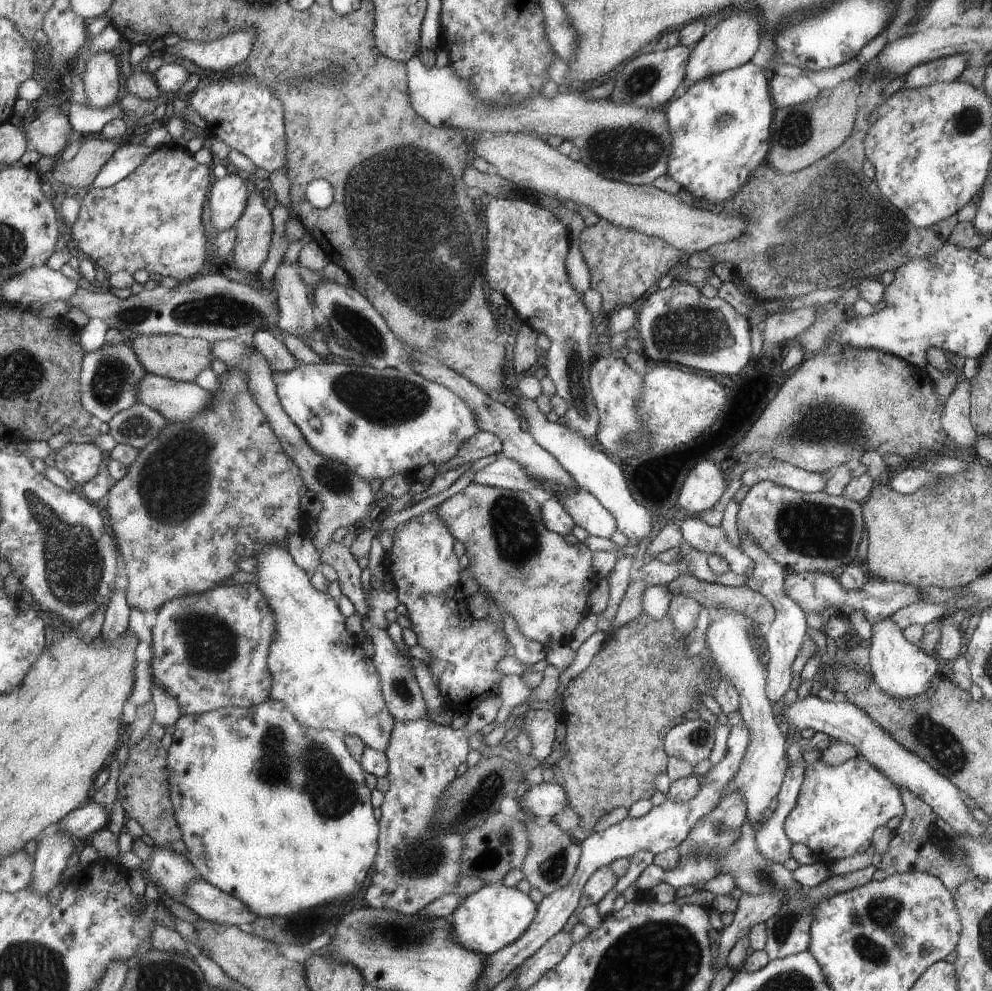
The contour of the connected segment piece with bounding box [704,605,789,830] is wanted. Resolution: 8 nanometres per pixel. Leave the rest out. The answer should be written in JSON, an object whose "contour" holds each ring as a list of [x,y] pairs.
{"contour":[[[724,605],[711,610],[710,621],[705,630],[704,642],[715,662],[720,674],[725,676],[729,684],[738,692],[738,711],[742,722],[750,732],[748,745],[745,747],[739,768],[734,777],[723,787],[719,799],[725,798],[732,791],[738,791],[746,806],[744,821],[759,830],[764,821],[761,813],[769,806],[769,801],[779,792],[785,769],[789,765],[786,759],[785,733],[775,718],[775,709],[767,698],[764,686],[766,674],[762,652],[752,644],[749,628],[754,623],[743,615],[726,609]]]}

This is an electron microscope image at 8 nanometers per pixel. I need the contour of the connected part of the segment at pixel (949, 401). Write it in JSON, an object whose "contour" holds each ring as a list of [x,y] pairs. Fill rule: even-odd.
{"contour":[[[963,378],[961,382],[956,382],[947,399],[944,400],[944,409],[940,423],[942,429],[952,446],[963,448],[963,450],[974,450],[976,434],[969,425],[969,390],[971,383]]]}

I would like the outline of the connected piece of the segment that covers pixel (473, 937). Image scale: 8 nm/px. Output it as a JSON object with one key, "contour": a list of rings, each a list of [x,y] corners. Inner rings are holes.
{"contour":[[[500,882],[495,884],[485,883],[481,888],[466,896],[460,905],[449,916],[452,924],[452,938],[467,950],[489,956],[502,946],[516,940],[521,933],[527,930],[536,914],[535,905],[529,896],[525,896],[518,889],[503,886]]]}

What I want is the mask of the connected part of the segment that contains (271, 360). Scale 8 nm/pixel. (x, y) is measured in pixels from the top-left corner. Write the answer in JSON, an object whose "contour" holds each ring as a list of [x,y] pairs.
{"contour":[[[257,330],[253,332],[252,345],[265,357],[271,372],[284,373],[292,368],[303,364],[296,359],[286,348],[285,345],[274,337],[269,330]]]}

